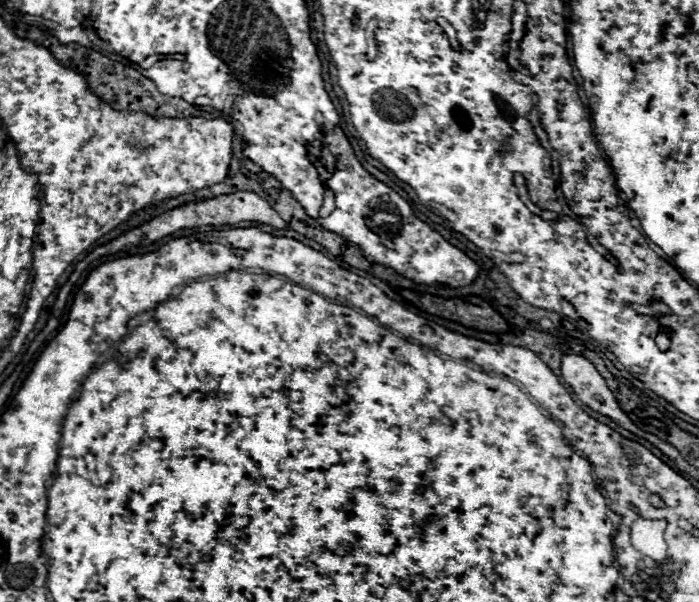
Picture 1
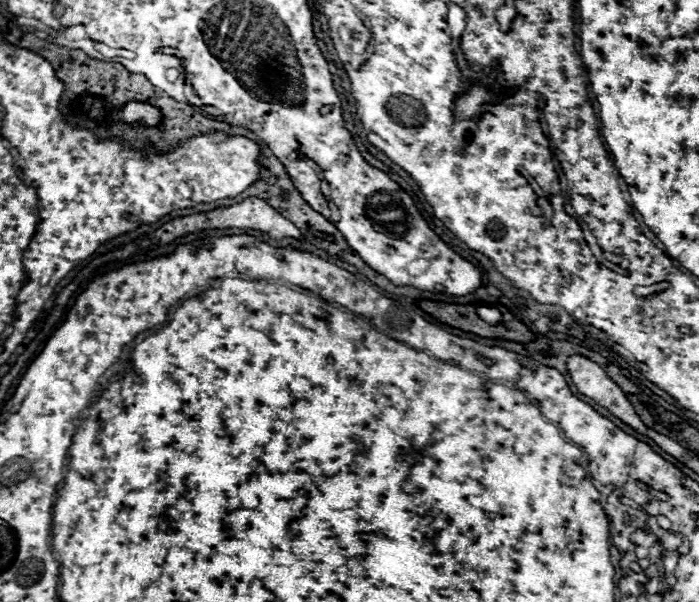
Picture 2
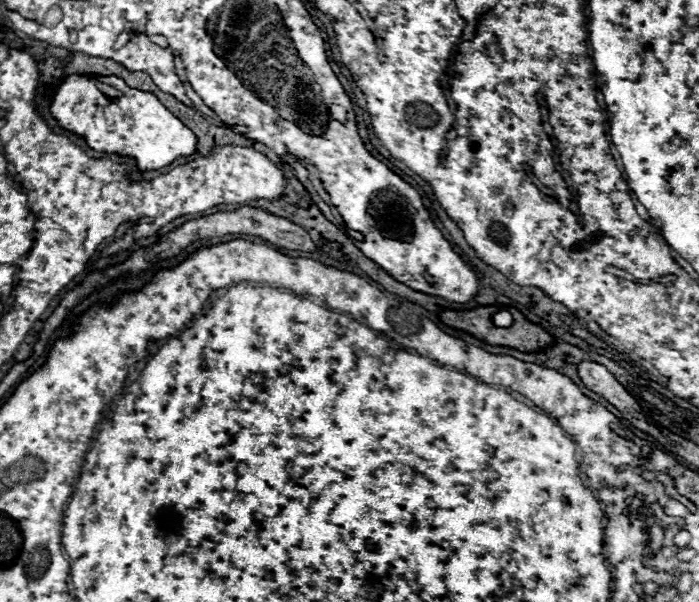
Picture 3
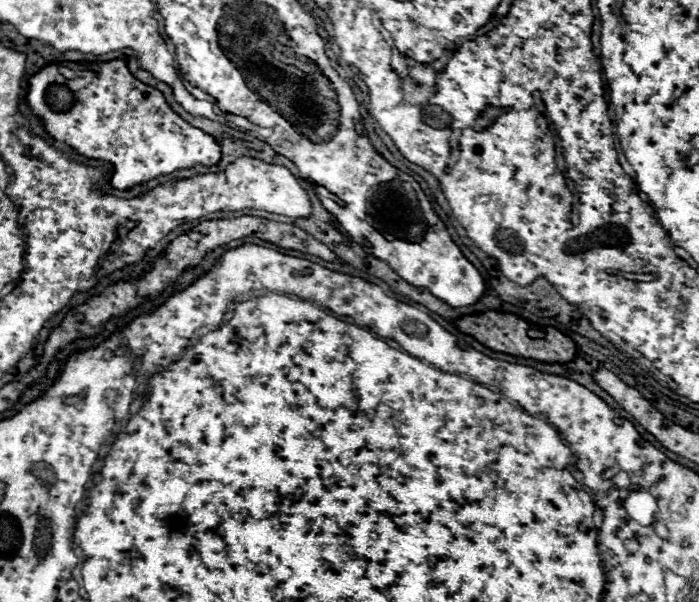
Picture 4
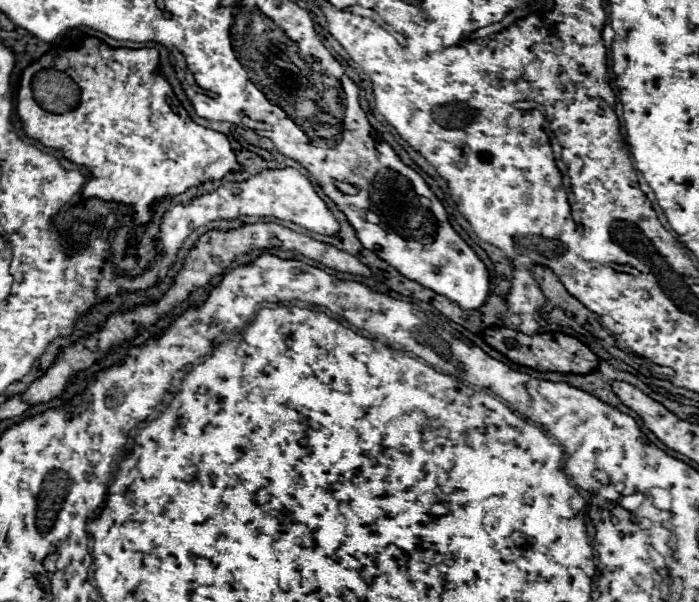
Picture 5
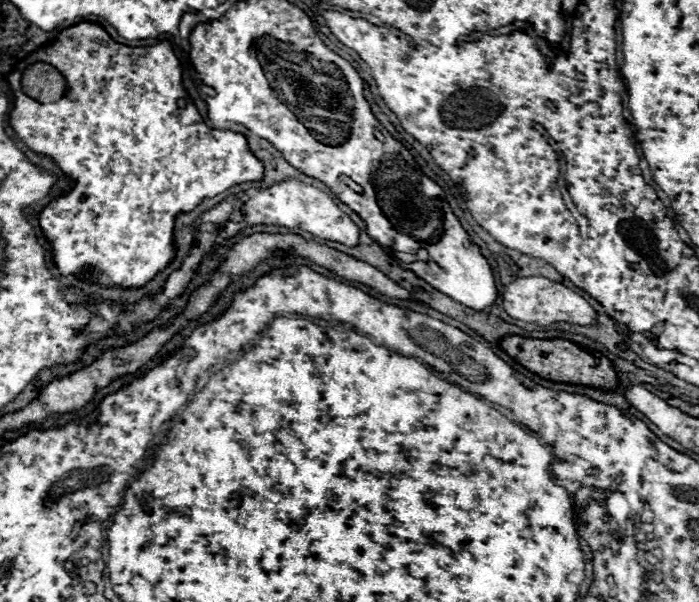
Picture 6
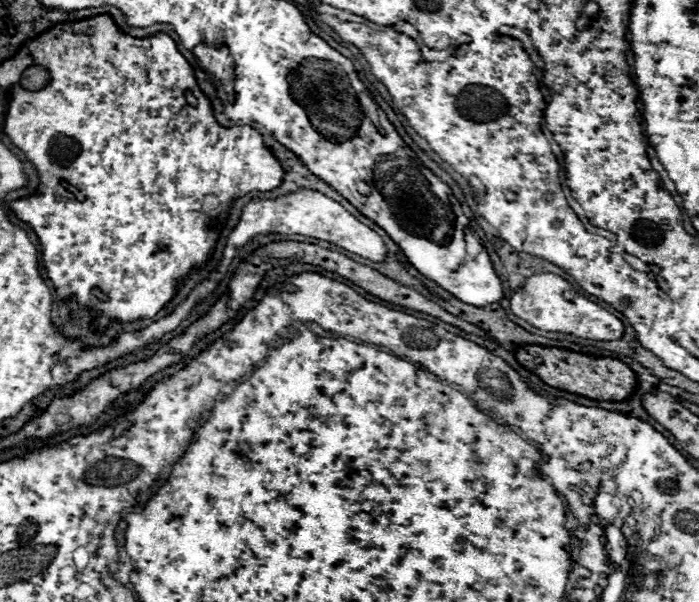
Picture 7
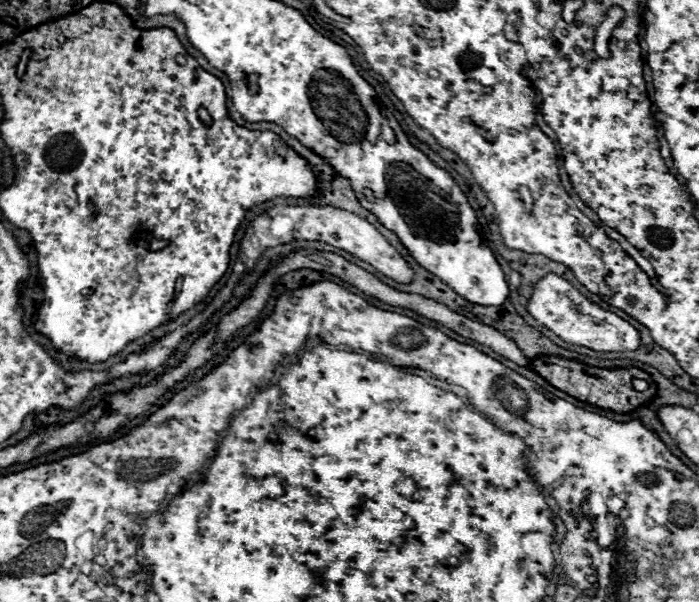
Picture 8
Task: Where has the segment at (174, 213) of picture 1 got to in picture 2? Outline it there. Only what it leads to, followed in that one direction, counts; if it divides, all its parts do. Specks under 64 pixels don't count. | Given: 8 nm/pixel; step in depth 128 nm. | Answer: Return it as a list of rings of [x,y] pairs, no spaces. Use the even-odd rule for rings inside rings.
[[[248,198],[248,200],[240,202],[240,204],[234,204],[234,206],[228,206],[228,208],[216,208],[212,212],[200,212],[200,214],[194,214],[194,216],[174,218],[174,220],[166,222],[160,230],[164,230],[164,242],[170,244],[172,240],[176,240],[180,236],[194,234],[194,232],[200,232],[200,230],[206,230],[206,228],[252,228],[252,230],[266,232],[274,240],[282,240],[282,238],[298,238],[298,240],[302,240],[300,230],[260,198]]]

